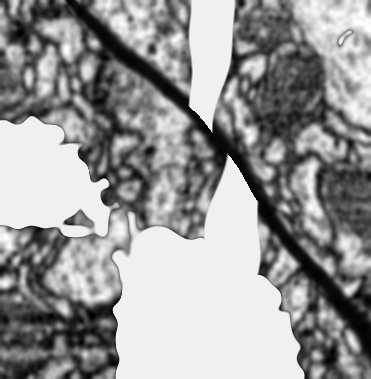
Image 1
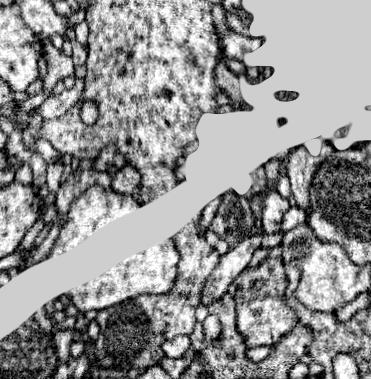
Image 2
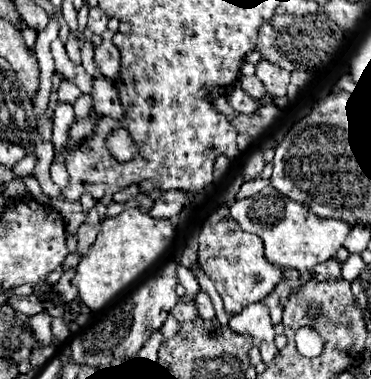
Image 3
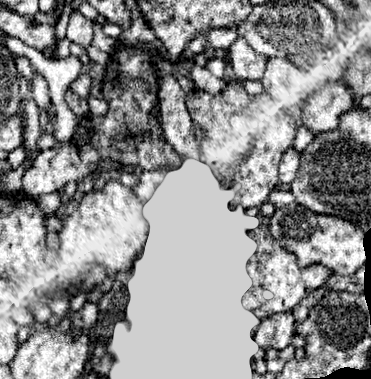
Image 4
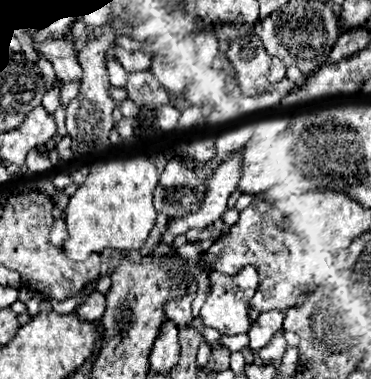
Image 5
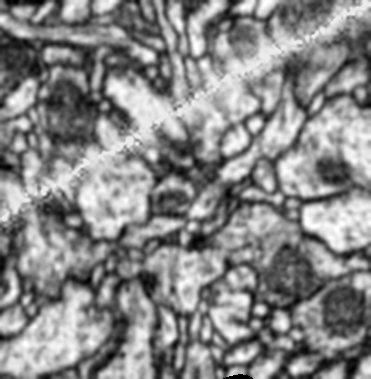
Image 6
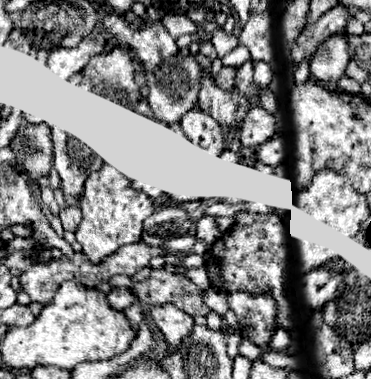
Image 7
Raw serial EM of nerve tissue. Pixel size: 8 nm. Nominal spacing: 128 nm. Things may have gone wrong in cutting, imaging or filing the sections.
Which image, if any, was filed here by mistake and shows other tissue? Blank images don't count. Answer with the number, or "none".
none

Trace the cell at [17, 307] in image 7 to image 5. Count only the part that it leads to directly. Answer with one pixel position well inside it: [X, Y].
[2, 327]

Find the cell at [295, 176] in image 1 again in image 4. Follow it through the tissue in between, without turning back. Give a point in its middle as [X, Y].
[322, 116]

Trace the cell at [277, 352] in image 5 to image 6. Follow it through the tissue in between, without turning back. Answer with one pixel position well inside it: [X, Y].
[280, 323]

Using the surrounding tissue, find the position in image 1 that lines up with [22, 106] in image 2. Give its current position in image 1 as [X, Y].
[10, 108]

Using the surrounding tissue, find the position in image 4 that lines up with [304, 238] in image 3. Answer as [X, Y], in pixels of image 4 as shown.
[332, 255]

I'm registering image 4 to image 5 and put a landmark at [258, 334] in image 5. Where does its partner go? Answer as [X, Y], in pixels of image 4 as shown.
[263, 336]

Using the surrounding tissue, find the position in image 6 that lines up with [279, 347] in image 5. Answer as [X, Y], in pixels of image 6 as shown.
[279, 346]

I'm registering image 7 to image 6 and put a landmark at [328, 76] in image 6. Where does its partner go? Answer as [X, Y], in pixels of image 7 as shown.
[300, 71]

